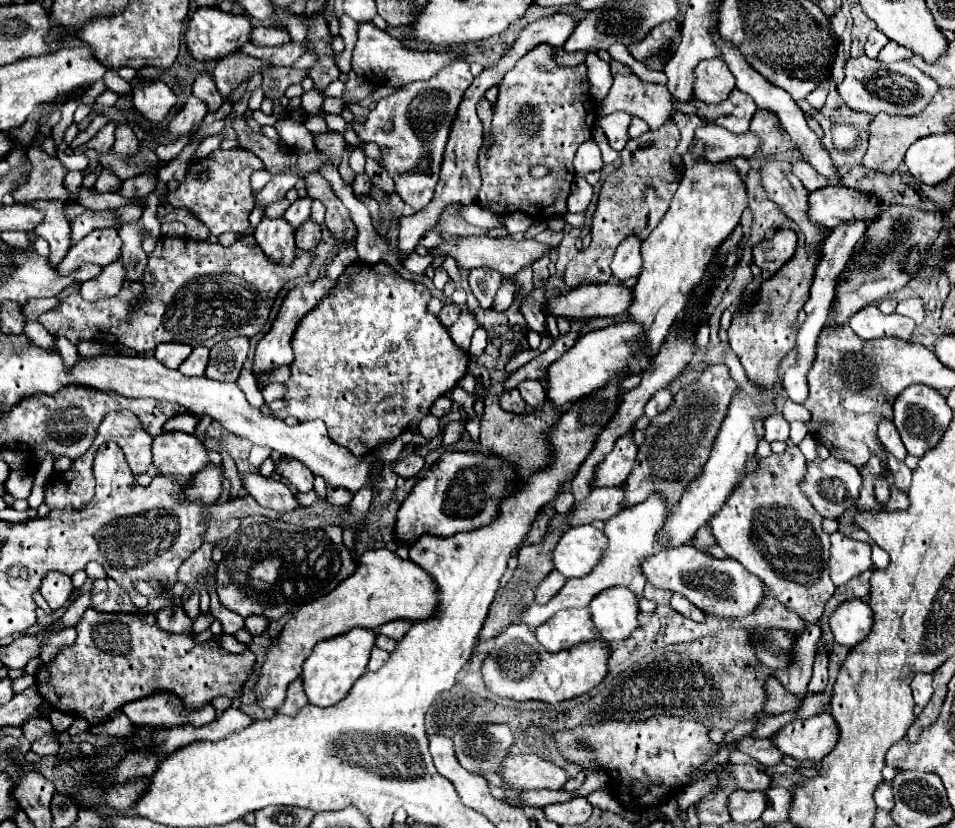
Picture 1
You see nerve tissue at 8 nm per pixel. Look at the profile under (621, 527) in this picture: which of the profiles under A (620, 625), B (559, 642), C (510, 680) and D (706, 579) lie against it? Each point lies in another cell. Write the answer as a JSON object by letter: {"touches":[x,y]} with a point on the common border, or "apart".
{"A":{"touches":[612,587]},"B":{"touches":[557,612]},"C":{"touches":[526,625]},"D":{"touches":[642,561]}}

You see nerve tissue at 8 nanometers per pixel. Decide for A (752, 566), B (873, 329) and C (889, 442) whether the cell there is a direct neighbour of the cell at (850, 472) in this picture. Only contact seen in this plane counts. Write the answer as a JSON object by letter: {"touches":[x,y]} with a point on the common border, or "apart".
{"A":{"touches":[807,496]},"B":"apart","C":"apart"}

